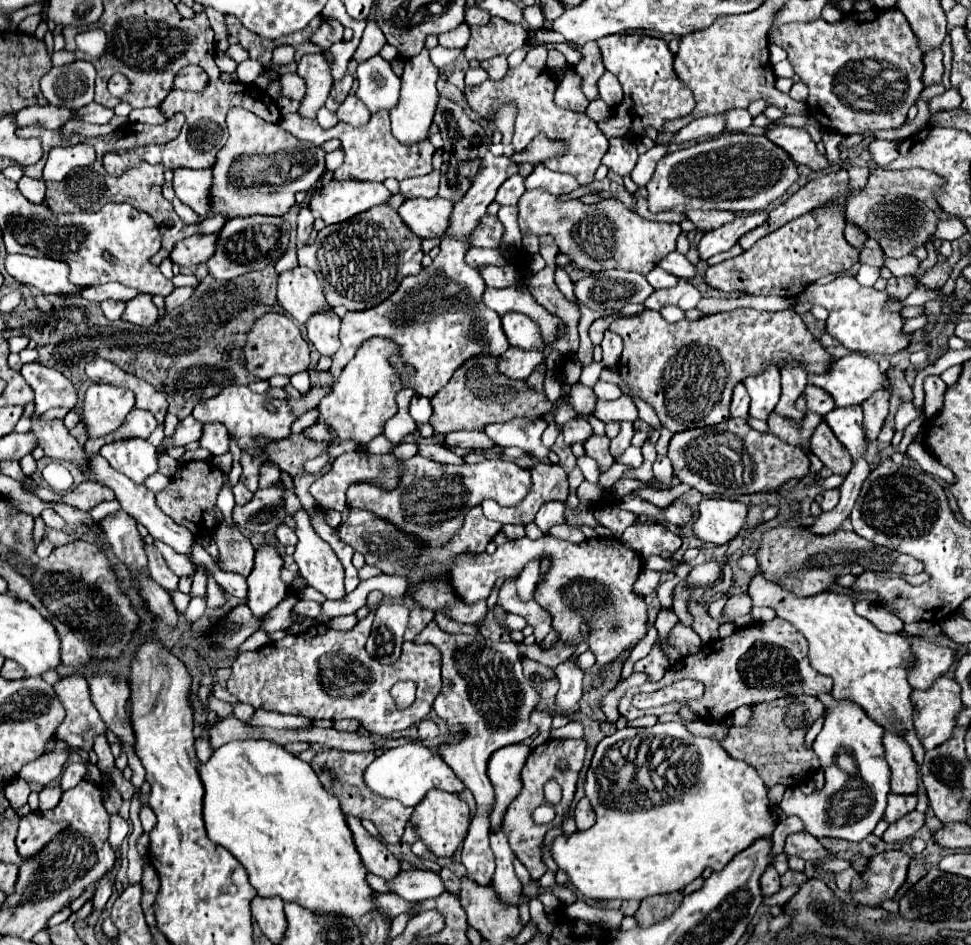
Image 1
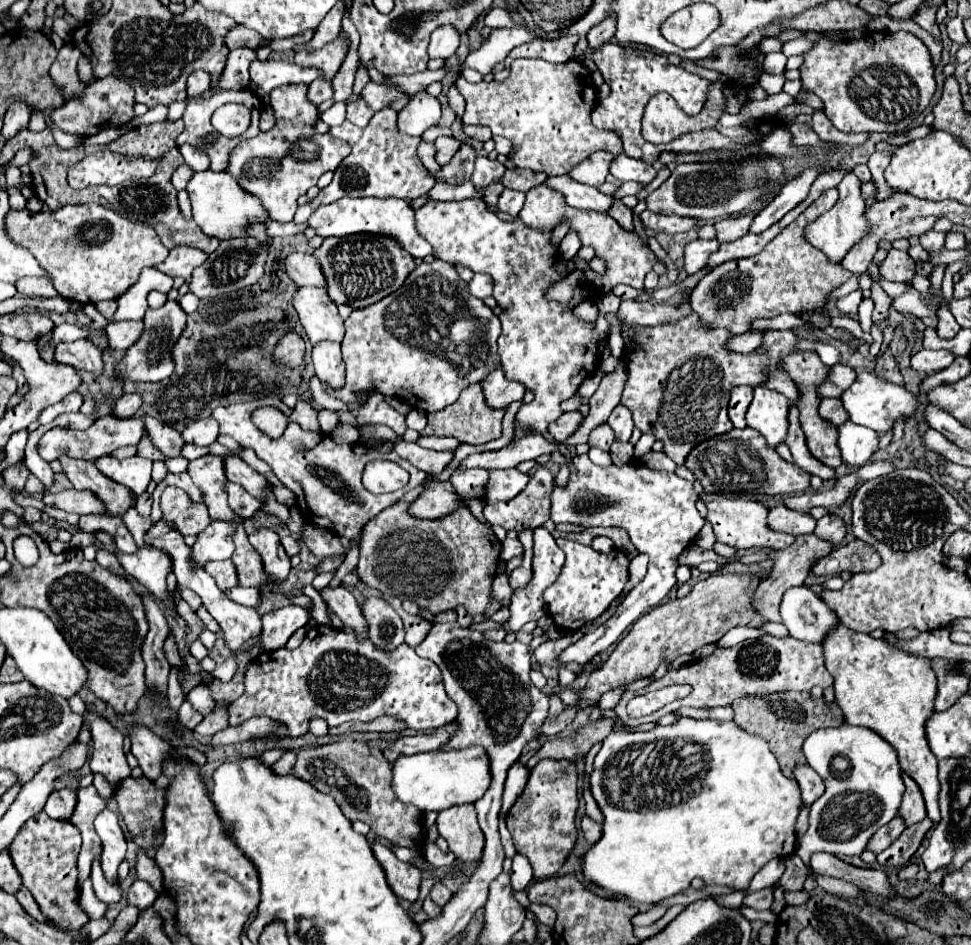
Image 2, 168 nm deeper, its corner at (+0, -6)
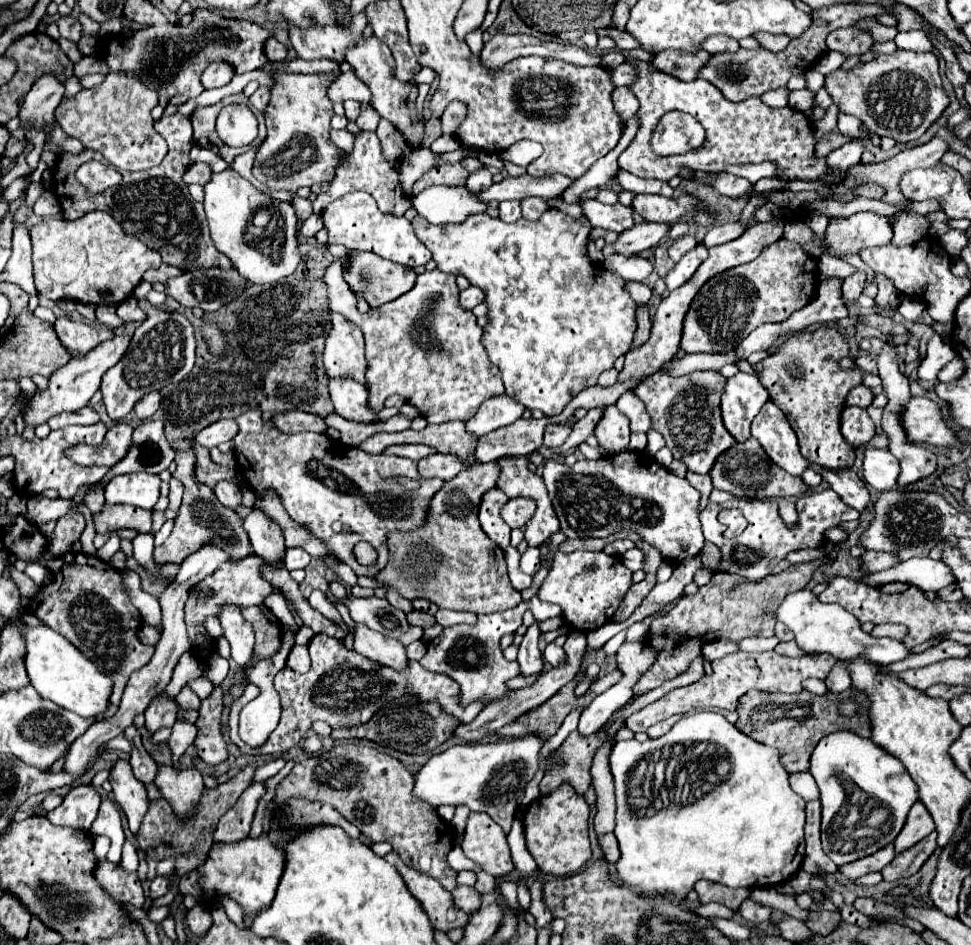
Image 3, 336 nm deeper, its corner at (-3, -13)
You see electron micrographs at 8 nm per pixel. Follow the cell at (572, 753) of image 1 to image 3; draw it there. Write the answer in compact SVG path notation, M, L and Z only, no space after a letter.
M561 785L551 795L541 797L539 807L531 805L525 809L523 823L527 849L543 873L563 877L579 871L591 859L587 819L589 819L589 805L569 785Z

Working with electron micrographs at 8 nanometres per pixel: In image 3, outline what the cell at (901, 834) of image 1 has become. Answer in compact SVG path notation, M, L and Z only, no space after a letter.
M937 833L925 837L923 841L919 841L917 845L907 849L905 853L895 855L895 859L881 871L883 879L897 881L897 879L915 875L923 867L923 863L933 855L935 849L937 849Z

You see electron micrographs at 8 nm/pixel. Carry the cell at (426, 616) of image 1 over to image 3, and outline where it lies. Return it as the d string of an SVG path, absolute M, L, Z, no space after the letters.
M387 589L387 595L385 595L385 599L393 605L393 607L399 607L399 609L403 609L405 613L411 613L413 611L413 607L411 607L411 603L405 599L405 597L401 597L395 589Z

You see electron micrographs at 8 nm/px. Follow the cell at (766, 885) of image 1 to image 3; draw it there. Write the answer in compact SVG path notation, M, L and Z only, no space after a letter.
M745 899L745 901L741 903L741 907L739 907L739 915L741 915L745 921L749 921L751 925L759 925L759 923L763 923L763 921L769 919L771 909L765 907L765 905L759 905L759 903L751 901L751 899Z

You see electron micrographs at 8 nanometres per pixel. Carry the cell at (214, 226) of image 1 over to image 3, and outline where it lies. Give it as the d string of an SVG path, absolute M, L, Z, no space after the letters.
M311 215L311 217L303 223L303 227L301 227L301 235L303 235L303 237L313 237L321 227L323 227L321 215Z

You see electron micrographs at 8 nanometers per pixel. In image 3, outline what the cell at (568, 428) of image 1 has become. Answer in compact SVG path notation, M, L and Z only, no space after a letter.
M549 425L549 429L545 429L545 437L543 437L543 447L555 449L559 445L565 443L565 439L569 437L571 427L569 425Z

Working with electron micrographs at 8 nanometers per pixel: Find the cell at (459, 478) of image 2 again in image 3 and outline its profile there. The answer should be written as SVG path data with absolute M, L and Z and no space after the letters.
M495 487L483 495L483 503L479 509L481 527L501 549L509 547L511 529L509 529L509 525L505 525L505 521L501 517L501 505L505 505L507 501L509 501L509 497L505 493L501 493L501 489Z

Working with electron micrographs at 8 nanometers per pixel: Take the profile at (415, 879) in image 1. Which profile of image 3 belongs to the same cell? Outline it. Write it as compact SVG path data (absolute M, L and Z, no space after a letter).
M455 887L453 891L453 899L455 899L455 905L459 909L463 909L465 913L475 913L479 911L481 907L481 893L477 893L475 887Z

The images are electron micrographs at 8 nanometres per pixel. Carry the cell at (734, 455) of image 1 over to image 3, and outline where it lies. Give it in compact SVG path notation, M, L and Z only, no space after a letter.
M747 439L745 443L737 443L733 445L729 451L725 451L713 465L711 469L711 479L713 479L713 487L721 489L721 491L729 491L737 497L799 497L805 495L809 491L809 487L803 483L801 477L793 477L789 473L785 473L781 467L777 467L769 455L765 453L765 449L757 443L757 439Z

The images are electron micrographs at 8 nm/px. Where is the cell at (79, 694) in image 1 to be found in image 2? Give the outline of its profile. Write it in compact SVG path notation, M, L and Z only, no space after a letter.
M88 710L82 716L84 724L90 726L92 734L92 752L88 758L88 766L94 772L100 772L108 778L112 788L126 776L130 776L130 768L126 764L126 756L122 752L124 736L98 712Z

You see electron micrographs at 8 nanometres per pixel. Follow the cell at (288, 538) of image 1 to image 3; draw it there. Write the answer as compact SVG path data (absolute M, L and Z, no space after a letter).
M301 547L287 549L287 553L285 553L285 567L289 571L293 571L293 569L305 569L309 565L309 561L311 561L309 553L305 553Z

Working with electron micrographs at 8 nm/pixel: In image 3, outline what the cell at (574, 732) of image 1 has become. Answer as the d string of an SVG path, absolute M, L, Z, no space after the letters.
M531 597L527 601L521 601L517 607L501 613L489 613L489 615L479 615L473 625L453 625L445 627L437 639L429 641L427 653L419 661L427 671L433 673L445 673L453 677L461 685L461 703L469 705L477 699L487 699L495 701L503 697L509 689L505 685L507 679L517 677L519 665L513 661L509 663L503 657L503 651L499 647L499 639L505 633L517 631L517 627L523 624L523 613L531 609L535 611L535 619L549 619L549 617L561 617L561 609L551 603L543 603L539 597Z

